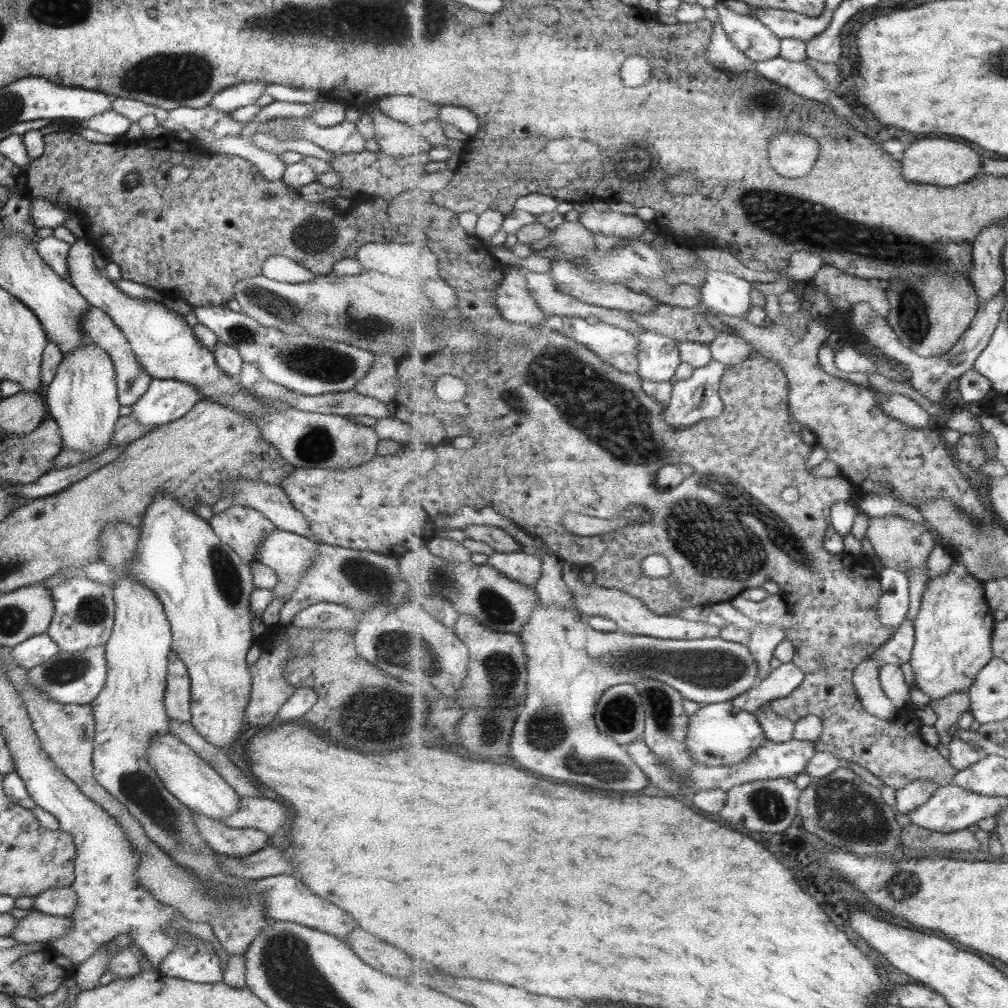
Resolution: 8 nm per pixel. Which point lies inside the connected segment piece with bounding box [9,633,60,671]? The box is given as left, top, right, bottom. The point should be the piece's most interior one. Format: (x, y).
(37, 649)

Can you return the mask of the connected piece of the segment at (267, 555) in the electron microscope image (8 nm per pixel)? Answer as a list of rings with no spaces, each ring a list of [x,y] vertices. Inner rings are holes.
[[[278,529],[261,539],[259,549],[257,549],[257,562],[267,566],[267,569],[271,569],[276,576],[275,588],[272,590],[272,600],[279,599],[285,603],[293,595],[301,577],[313,565],[315,553],[317,553],[317,544],[310,539]]]

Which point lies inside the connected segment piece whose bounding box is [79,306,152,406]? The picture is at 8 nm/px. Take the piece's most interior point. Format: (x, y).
(132, 381)

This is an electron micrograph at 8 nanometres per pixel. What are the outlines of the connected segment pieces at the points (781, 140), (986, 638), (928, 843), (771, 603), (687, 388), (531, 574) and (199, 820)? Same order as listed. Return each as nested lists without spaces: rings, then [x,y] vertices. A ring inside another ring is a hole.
[[[790,128],[769,142],[769,164],[789,178],[805,176],[817,162],[820,144],[810,134]]]
[[[953,563],[945,575],[931,579],[923,596],[923,604],[914,620],[916,643],[912,650],[910,664],[915,672],[916,686],[926,692],[929,699],[941,700],[954,692],[969,691],[979,676],[994,659],[992,638],[994,636],[995,618],[993,610],[986,600],[985,583],[978,581],[964,565]]]
[[[912,822],[903,828],[902,836],[907,847],[920,849],[926,854],[965,857],[970,852],[981,850],[981,840],[977,840],[967,829],[944,833]]]
[[[782,594],[769,595],[761,602],[745,600],[738,596],[732,603],[735,608],[754,622],[770,624],[770,626],[773,626],[790,609],[789,602],[785,601],[785,596]]]
[[[713,359],[707,366],[696,368],[688,379],[678,380],[674,384],[671,402],[664,411],[666,421],[674,428],[693,426],[705,418],[719,418],[723,412],[723,400],[719,396],[719,384],[727,366]]]
[[[495,552],[489,558],[488,564],[521,584],[532,584],[535,587],[543,569],[543,559],[539,555],[529,555],[523,552]]]
[[[197,812],[190,814],[190,820],[203,842],[217,854],[241,858],[267,845],[268,836],[255,828],[229,828]]]

